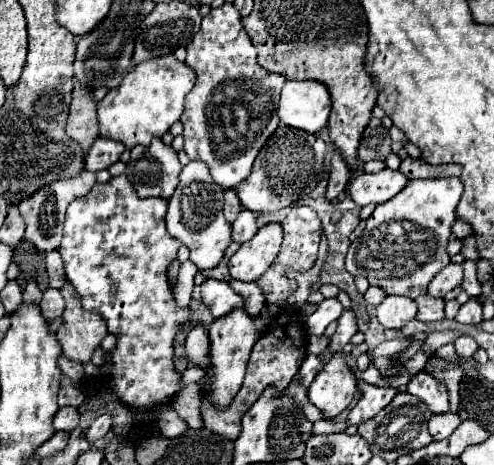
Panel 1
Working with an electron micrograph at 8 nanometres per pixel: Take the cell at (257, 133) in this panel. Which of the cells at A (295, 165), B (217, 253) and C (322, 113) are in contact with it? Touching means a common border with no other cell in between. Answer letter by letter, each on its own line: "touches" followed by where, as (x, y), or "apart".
A: touches (257, 155)
B: touches (209, 172)
C: touches (278, 102)

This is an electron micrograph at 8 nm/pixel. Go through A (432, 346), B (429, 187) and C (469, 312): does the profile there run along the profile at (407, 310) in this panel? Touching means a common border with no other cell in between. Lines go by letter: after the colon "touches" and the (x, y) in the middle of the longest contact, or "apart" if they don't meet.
A: apart
B: touches (401, 295)
C: apart

